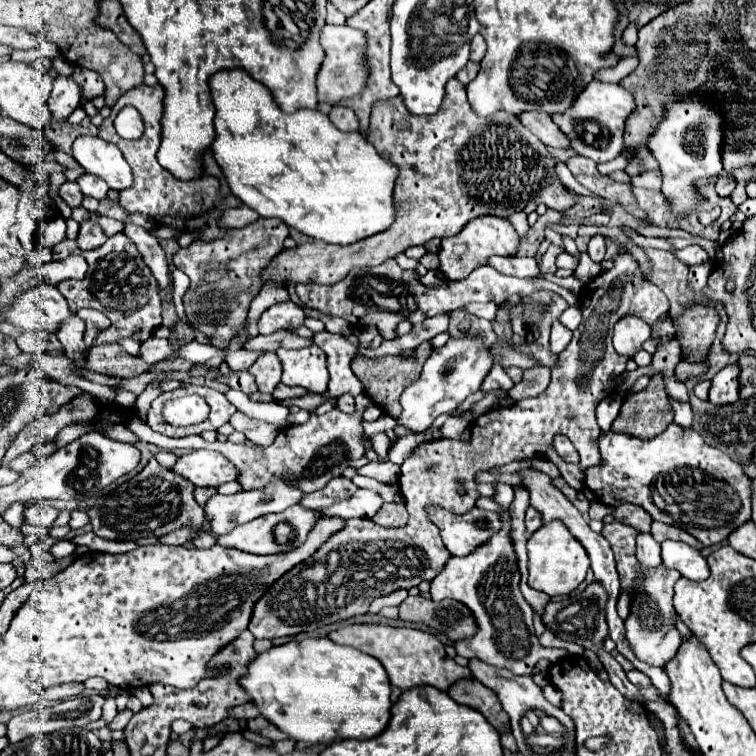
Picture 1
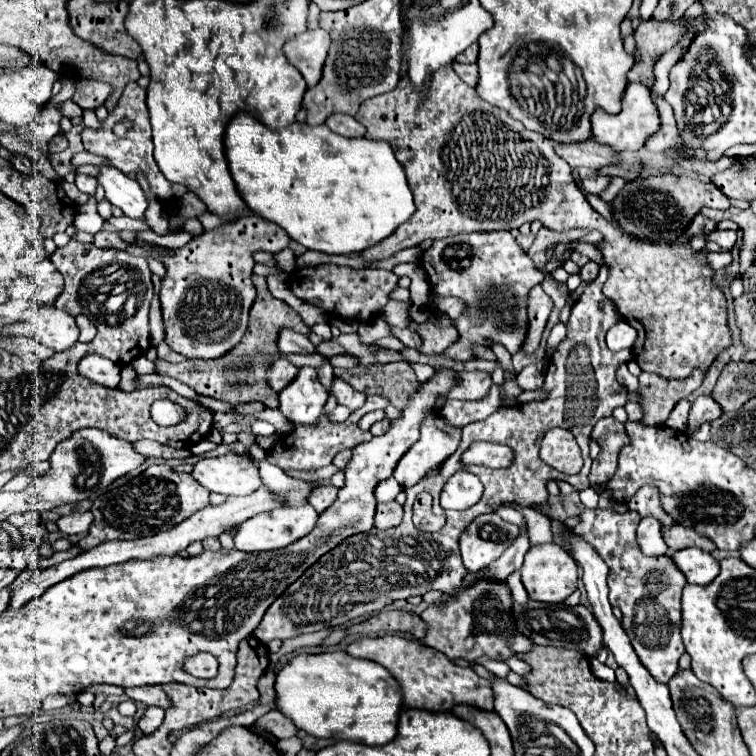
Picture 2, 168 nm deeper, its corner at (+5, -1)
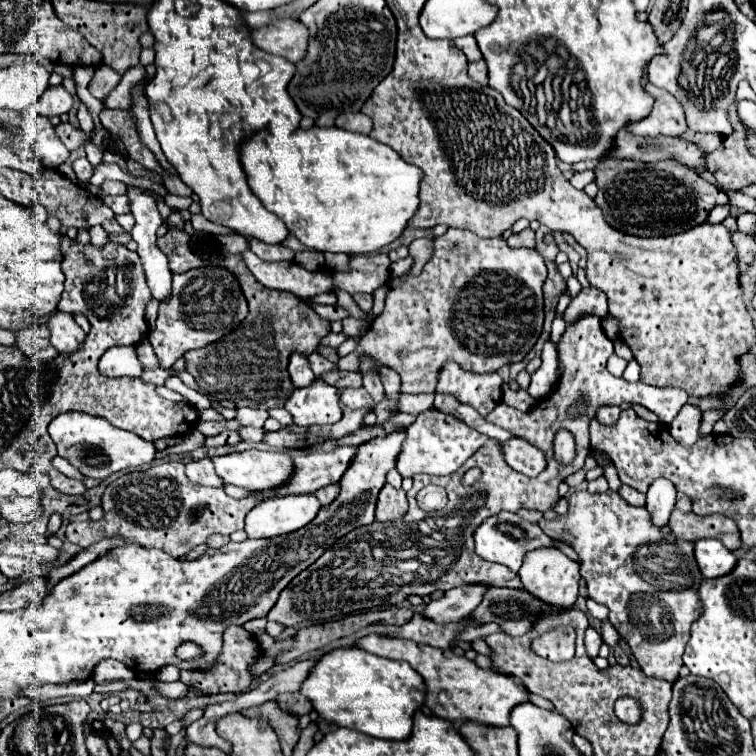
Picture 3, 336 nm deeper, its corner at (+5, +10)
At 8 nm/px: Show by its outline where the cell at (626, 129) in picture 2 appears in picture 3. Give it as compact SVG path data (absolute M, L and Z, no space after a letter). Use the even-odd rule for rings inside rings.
M646 84L646 90L656 98L652 114L648 118L644 118L642 122L630 124L628 132L638 134L638 136L680 136L688 130L686 124L686 114L682 104L676 100L676 96L672 96L666 90L656 88L654 84Z

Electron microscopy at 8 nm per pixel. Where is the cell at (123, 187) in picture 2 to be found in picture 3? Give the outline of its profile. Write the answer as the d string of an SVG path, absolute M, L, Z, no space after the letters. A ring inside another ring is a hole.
M128 186L128 198L132 202L132 214L136 218L136 226L132 228L130 236L138 244L138 256L156 256L156 230L166 222L158 212L156 200L146 196L140 188Z

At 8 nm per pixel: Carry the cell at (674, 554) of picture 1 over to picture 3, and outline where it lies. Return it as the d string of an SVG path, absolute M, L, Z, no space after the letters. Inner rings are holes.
M698 540L694 542L696 560L704 578L720 578L736 566L736 556L720 544L720 540Z

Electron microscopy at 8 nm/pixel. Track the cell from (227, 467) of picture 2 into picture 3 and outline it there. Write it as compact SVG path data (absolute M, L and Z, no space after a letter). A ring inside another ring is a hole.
M254 448L212 458L212 462L224 482L252 492L276 490L284 486L284 482L290 480L294 472L294 460L288 454Z

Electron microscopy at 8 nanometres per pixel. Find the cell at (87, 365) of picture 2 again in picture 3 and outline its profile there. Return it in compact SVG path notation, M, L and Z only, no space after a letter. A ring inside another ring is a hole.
M116 346L106 350L100 358L100 374L110 378L122 378L122 376L142 376L142 364L138 360L135 346Z

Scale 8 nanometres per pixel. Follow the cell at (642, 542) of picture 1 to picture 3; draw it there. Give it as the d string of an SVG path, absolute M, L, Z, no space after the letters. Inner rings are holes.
M666 478L654 480L646 492L646 510L652 514L652 522L658 528L668 524L674 504L676 504L676 486Z

